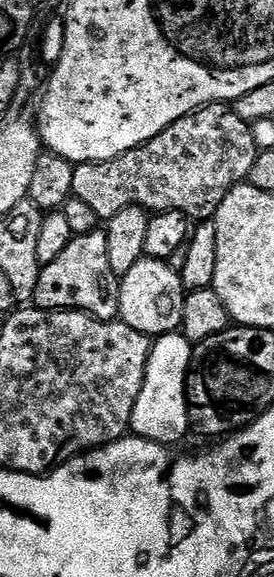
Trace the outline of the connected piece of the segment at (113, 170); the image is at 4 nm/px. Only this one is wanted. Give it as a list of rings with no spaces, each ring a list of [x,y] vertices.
[[[228,103],[208,104],[205,108],[198,108],[192,116],[179,118],[167,126],[167,130],[135,146],[135,150],[127,150],[127,154],[119,158],[76,165],[73,195],[83,198],[101,222],[109,221],[119,214],[119,210],[127,210],[131,206],[139,206],[150,214],[182,212],[190,221],[205,222],[216,216],[223,198],[227,198],[234,186],[248,181],[258,151],[250,121],[239,118]]]

